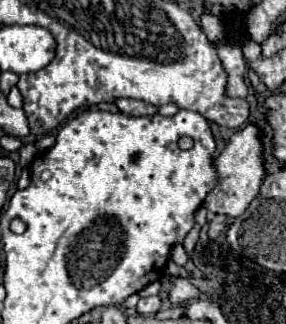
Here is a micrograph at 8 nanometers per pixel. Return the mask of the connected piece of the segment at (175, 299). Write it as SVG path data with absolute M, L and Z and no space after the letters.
M181 278L179 284L173 284L171 286L171 292L169 292L169 302L171 304L185 304L193 298L201 298L201 292L187 280L187 278Z

